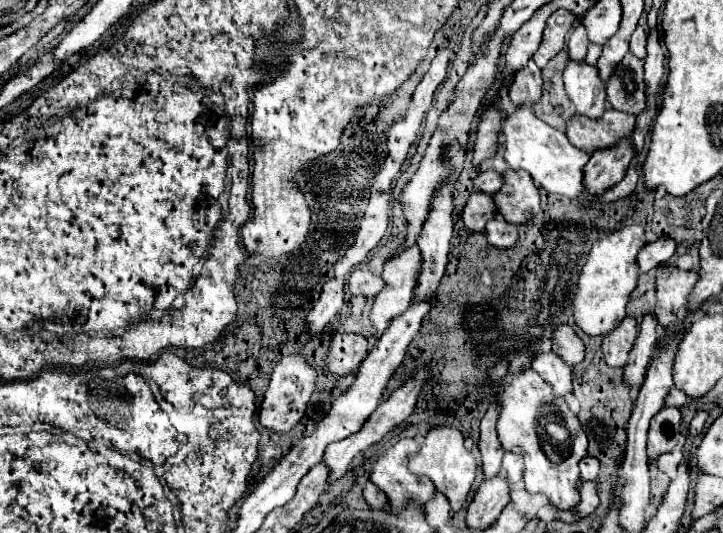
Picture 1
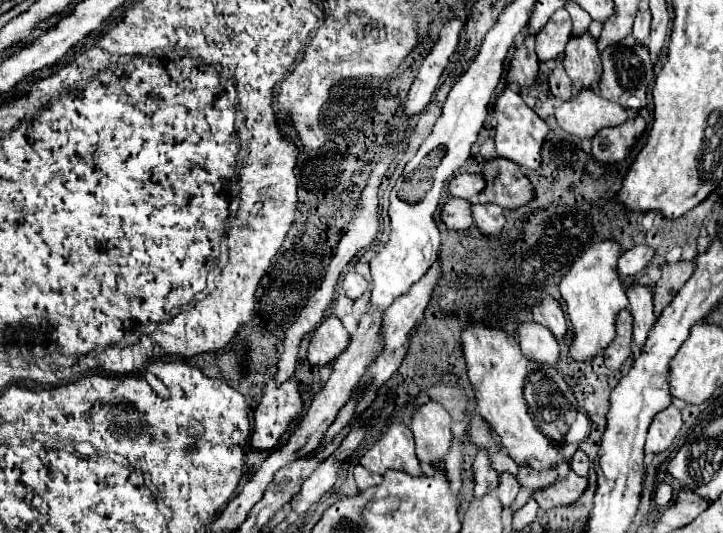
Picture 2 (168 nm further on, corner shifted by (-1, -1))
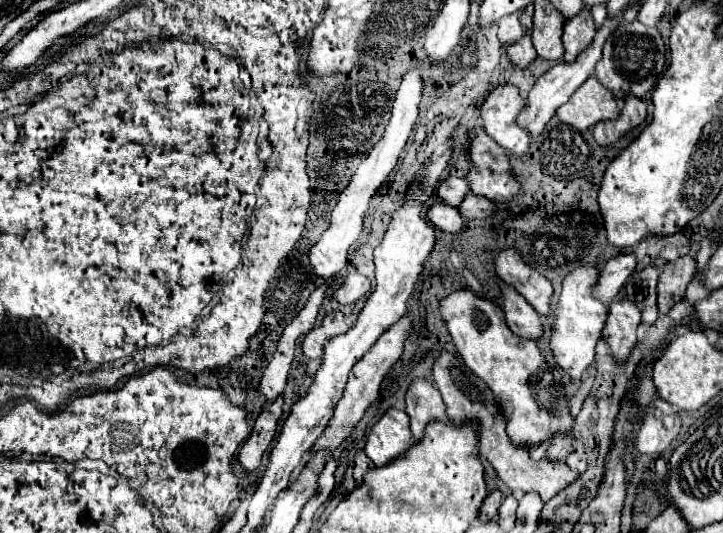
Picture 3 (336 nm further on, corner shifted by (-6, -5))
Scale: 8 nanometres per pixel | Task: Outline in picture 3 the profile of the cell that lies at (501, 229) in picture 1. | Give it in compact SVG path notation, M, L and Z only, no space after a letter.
M468 193L464 197L464 201L460 203L458 211L460 211L460 215L464 219L490 219L496 213L496 205L490 199L486 199L486 197Z

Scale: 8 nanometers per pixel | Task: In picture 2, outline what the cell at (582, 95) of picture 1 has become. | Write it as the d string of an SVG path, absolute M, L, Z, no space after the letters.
M589 31L571 35L565 47L563 65L571 81L581 81L583 87L597 85L597 79L601 77L601 57L597 51L597 43Z

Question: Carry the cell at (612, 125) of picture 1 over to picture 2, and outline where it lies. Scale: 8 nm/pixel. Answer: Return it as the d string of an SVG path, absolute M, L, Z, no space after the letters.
M583 87L555 109L557 123L573 137L591 139L601 127L617 127L627 119L625 109L603 99L597 91Z

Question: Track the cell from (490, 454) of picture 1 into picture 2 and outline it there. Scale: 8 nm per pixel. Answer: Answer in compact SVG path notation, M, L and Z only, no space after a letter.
M477 455L475 463L473 463L473 473L475 473L475 497L483 497L487 493L491 493L497 487L497 471L493 471L493 467L489 467L489 459L485 459L485 455Z

